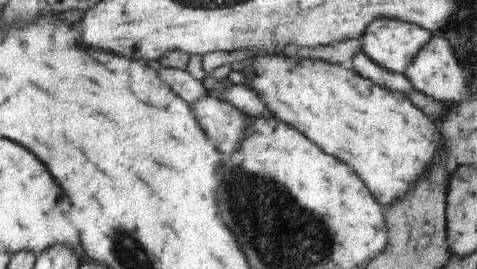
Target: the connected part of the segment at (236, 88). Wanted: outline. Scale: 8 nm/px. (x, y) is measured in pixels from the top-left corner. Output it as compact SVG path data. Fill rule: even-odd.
M227 83L227 86L223 89L223 92L210 92L207 95L214 96L219 100L224 100L229 104L232 104L235 108L238 108L244 116L264 116L269 118L273 116L269 109L265 106L265 103L256 95L253 89L242 84Z

